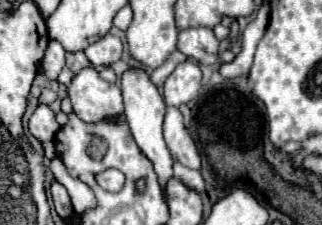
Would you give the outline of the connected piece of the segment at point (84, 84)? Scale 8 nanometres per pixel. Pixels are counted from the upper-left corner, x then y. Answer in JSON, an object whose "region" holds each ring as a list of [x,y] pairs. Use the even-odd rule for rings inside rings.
{"region":[[[82,68],[68,86],[68,98],[74,114],[84,122],[100,122],[104,118],[122,116],[122,92],[116,84],[100,78],[96,68]]]}

